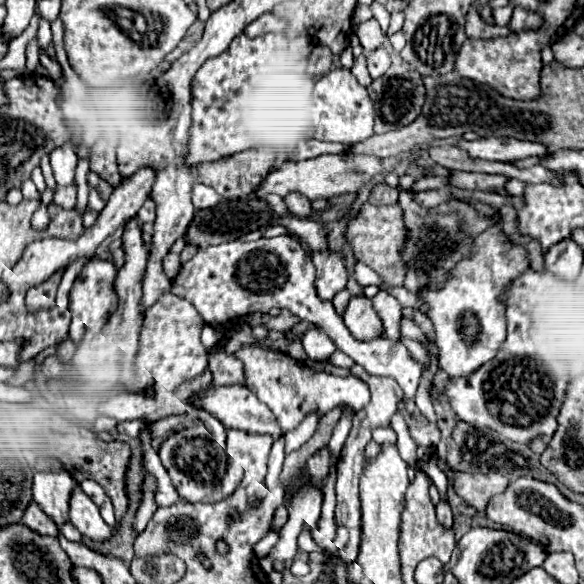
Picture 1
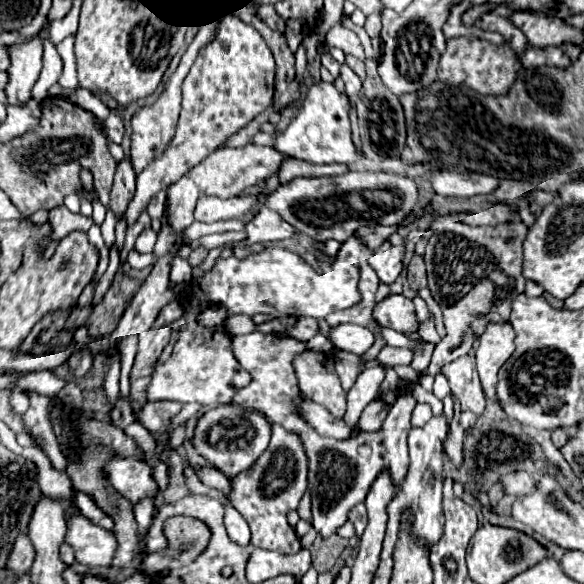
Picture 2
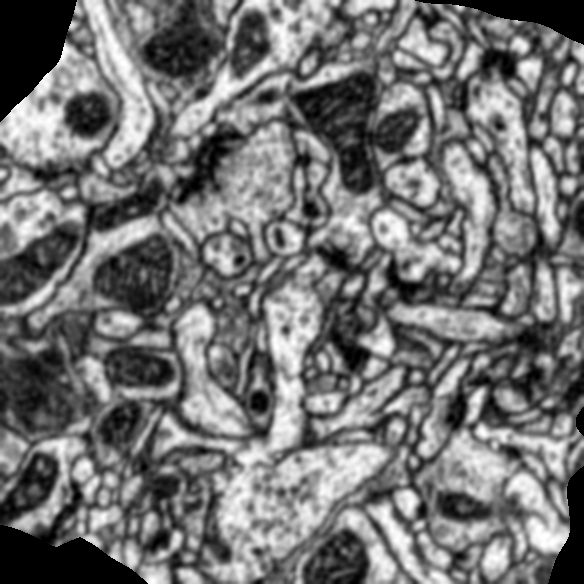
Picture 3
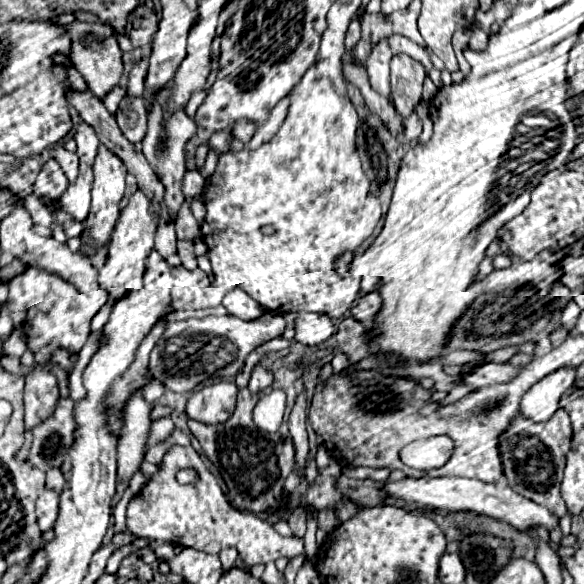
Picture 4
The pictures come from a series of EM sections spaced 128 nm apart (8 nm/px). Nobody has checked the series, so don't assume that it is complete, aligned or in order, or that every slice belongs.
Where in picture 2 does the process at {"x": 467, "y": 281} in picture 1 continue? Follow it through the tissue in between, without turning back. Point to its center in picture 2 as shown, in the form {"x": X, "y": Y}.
{"x": 497, "y": 342}

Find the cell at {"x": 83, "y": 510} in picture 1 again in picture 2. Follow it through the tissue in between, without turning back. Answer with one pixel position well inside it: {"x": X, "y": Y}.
{"x": 96, "y": 547}

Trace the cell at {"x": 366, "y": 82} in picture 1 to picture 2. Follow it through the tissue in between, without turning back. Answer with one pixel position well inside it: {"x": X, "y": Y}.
{"x": 352, "y": 81}

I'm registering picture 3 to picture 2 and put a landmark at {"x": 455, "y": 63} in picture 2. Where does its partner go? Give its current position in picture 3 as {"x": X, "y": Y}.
{"x": 11, "y": 445}

